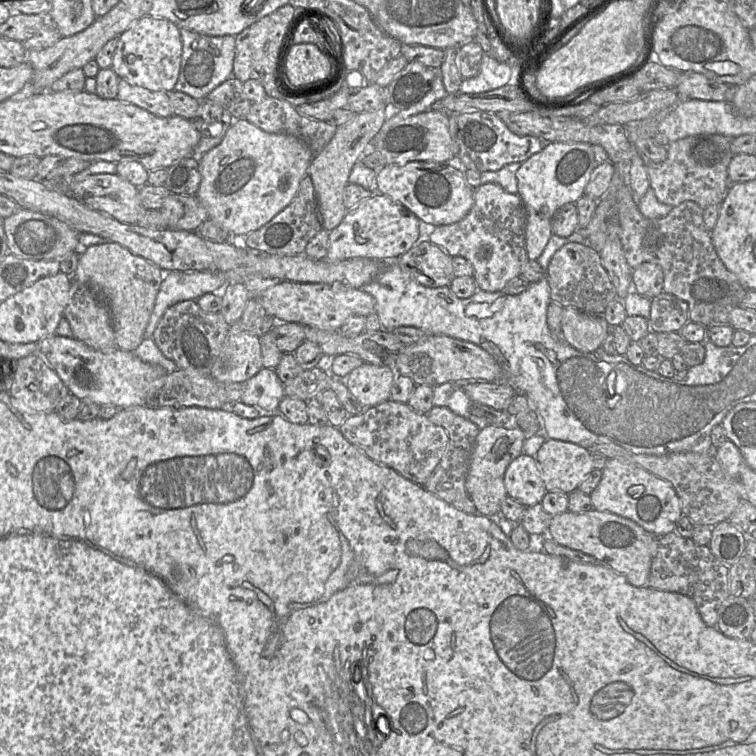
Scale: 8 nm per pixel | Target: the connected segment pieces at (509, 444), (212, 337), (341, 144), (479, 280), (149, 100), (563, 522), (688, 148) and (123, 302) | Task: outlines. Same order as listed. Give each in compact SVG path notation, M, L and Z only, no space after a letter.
M487 426L480 430L469 459L465 489L474 502L477 513L490 518L500 514L502 501L508 496L504 485L504 473L508 465L523 453L527 435L519 428Z
M186 300L166 310L152 338L164 356L172 360L178 369L210 376L229 329L230 325L220 313L206 313L195 300Z
M385 105L374 111L356 114L355 117L337 127L336 133L327 146L313 157L308 169L311 177L318 205L318 213L323 229L331 231L344 219L347 208L344 204L343 194L353 166L369 149L369 144L380 131L389 117L389 107Z
M486 183L474 189L474 204L469 213L456 223L432 227L428 241L441 247L452 258L461 256L470 261L474 268L473 278L479 290L503 292L511 279L521 276L523 266L529 260L526 251L526 223L527 210L521 197L508 193L498 184Z
M120 78L116 97L123 102L130 102L155 116L168 118L173 116L168 92L151 91L141 86L131 85Z
M595 509L581 513L566 511L552 517L547 537L557 544L597 558L599 564L624 575L633 586L641 587L648 583L652 558L657 549L656 537L632 520Z
M720 134L689 136L669 143L667 158L662 163L653 163L642 157L649 176L650 188L657 199L672 207L684 201L693 201L702 209L722 203L731 185L728 165L734 156L730 147L733 138L735 137Z
M113 241L78 248L80 257L73 279L88 286L106 304L118 349L134 352L144 333L164 280L164 271Z

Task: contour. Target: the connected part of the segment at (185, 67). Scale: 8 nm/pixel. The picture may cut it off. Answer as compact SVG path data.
M180 29L180 35L182 60L174 90L204 101L210 92L233 76L235 36L207 36L187 29Z

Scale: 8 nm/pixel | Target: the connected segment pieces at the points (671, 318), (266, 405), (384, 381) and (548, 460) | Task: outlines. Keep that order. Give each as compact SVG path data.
M665 292L651 299L649 317L651 331L679 332L689 321L688 304L684 300Z
M263 367L255 376L243 383L244 392L240 401L256 409L277 411L285 397L284 384L274 368Z
M363 362L347 375L345 383L359 403L369 408L390 399L396 376L391 366Z
M546 439L535 455L545 489L566 494L579 485L594 469L588 449L555 439Z

